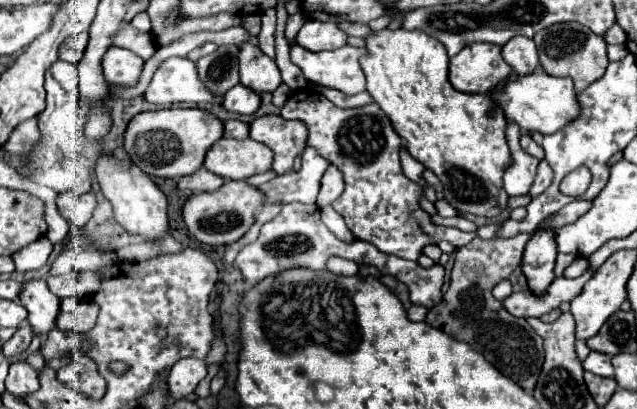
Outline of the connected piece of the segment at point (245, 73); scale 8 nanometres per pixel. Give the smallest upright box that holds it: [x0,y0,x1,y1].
[238,44,282,94]

